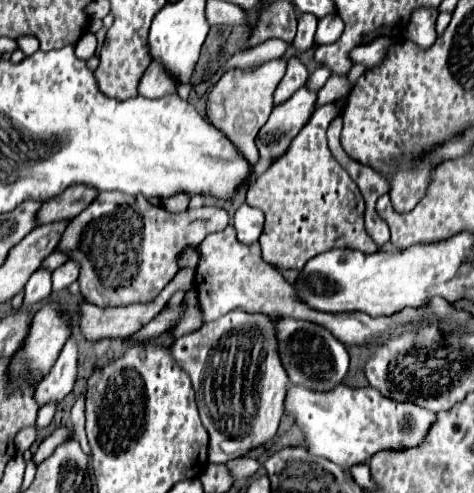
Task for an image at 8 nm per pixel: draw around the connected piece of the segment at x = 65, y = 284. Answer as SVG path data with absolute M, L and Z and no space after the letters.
M67 260L53 272L53 292L67 290L79 276L79 264L75 260Z

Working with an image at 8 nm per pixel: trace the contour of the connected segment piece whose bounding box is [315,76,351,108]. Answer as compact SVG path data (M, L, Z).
M333 76L333 78L329 78L327 84L317 92L317 102L315 102L315 106L319 108L319 106L323 106L323 104L331 104L333 100L347 96L349 90L351 90L351 86L349 86L349 82L347 82L345 76L337 76L337 78Z

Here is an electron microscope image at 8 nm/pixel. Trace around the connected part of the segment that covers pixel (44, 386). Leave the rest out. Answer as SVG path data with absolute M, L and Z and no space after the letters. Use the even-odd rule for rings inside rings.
M67 340L55 366L35 388L33 398L39 404L39 408L45 404L57 404L73 390L75 380L77 380L77 346L73 340Z

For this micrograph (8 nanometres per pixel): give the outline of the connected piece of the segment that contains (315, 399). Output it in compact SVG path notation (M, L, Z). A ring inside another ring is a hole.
M339 384L335 392L325 394L291 386L285 396L285 414L299 426L307 450L313 456L323 456L341 468L367 462L383 448L411 448L421 444L427 428L435 422L435 414L427 408L387 398L373 386L353 388L347 384Z

